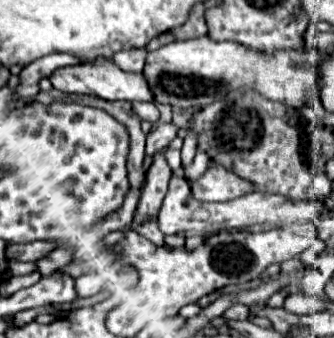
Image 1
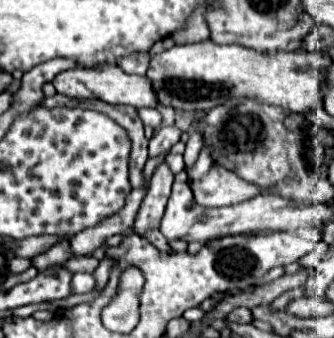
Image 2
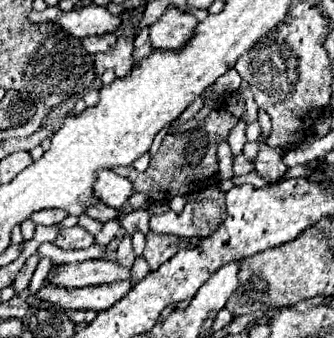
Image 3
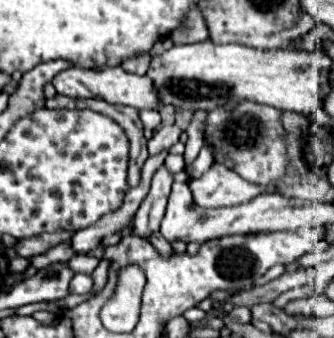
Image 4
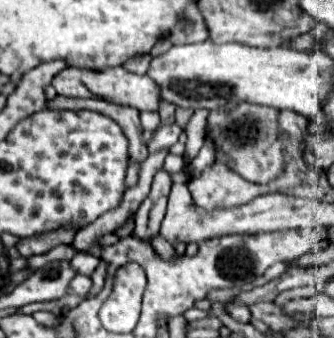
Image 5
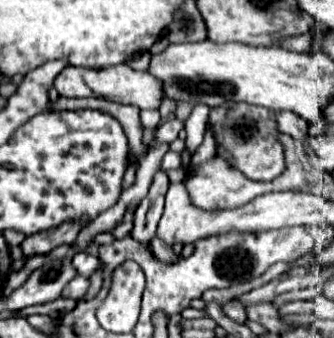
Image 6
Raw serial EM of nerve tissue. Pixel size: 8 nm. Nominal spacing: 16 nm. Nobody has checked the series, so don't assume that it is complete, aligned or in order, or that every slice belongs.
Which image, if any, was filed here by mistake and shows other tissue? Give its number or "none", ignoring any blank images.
3

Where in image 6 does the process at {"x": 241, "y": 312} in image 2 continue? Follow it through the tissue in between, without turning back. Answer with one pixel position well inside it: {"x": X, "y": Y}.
{"x": 234, "y": 309}

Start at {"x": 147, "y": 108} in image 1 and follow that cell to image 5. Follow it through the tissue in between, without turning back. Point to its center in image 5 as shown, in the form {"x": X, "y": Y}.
{"x": 149, "y": 121}

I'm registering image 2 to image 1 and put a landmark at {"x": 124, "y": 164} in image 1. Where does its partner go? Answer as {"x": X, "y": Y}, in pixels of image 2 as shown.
{"x": 127, "y": 168}

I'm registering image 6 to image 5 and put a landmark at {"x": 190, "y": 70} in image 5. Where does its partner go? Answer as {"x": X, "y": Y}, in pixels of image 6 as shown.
{"x": 190, "y": 68}

